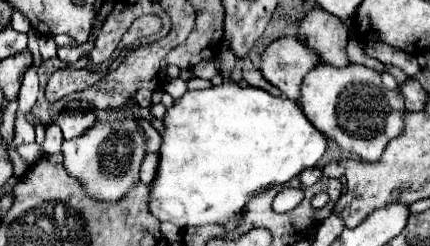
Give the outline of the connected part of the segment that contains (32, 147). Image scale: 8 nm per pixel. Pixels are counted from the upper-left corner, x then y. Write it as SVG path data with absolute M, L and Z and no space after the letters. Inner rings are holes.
M22 144L22 146L18 146L16 148L18 150L18 154L26 160L26 162L30 162L30 164L34 164L40 156L42 156L42 148L40 148L40 144Z

